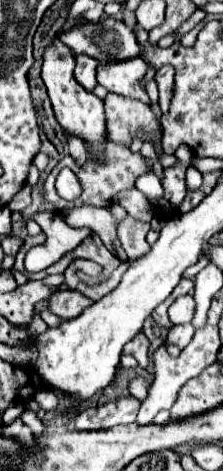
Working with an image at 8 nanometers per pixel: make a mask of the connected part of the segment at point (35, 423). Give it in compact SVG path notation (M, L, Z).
M29 409L21 415L21 419L31 427L31 431L33 431L33 435L35 437L43 437L43 433L45 433L45 425L43 425L43 421L35 415L35 413L31 413Z

